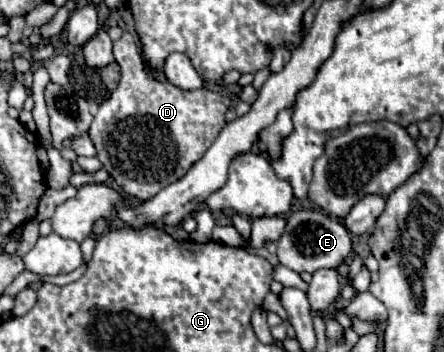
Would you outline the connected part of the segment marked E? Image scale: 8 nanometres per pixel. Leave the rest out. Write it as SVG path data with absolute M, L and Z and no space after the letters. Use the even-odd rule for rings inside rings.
M299 210L287 218L287 228L277 240L277 258L283 266L295 272L309 272L321 268L337 268L345 258L353 254L349 230L335 218L317 210Z

